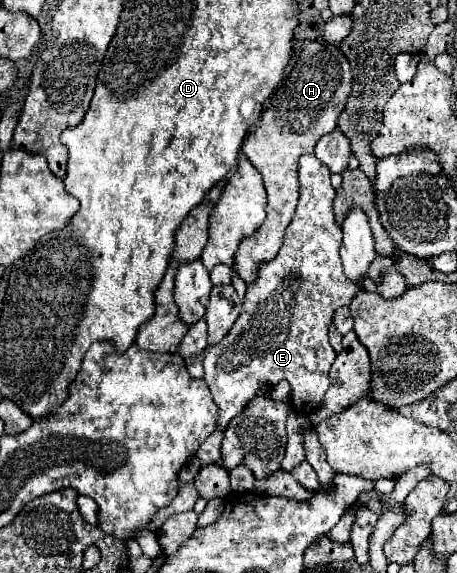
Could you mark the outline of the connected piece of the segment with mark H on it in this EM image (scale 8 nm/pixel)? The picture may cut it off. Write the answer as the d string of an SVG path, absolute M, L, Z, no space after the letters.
M322 39L308 41L304 43L304 49L298 55L290 75L266 101L262 117L256 123L254 131L244 139L242 153L262 175L268 193L266 221L256 231L256 235L244 237L240 241L240 247L234 255L234 265L246 283L252 283L256 279L260 261L270 261L276 257L298 201L298 159L302 155L314 153L318 139L334 131L334 127L338 125L336 119L344 111L344 105L348 101L350 87L350 65L342 51Z

